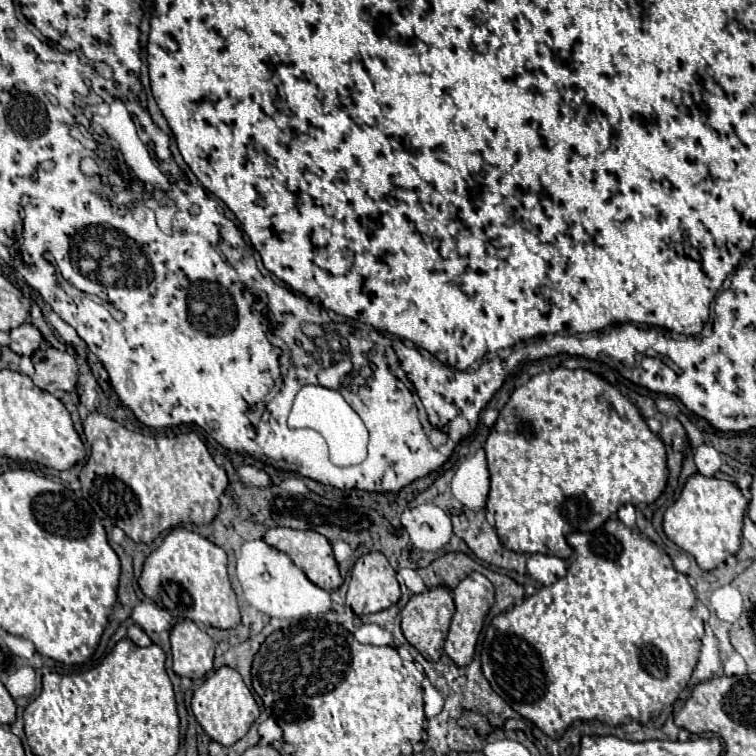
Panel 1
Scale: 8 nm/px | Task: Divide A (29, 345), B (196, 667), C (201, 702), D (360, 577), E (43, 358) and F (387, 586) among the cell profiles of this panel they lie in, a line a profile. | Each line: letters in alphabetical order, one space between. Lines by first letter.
A
B
C
D F
E

